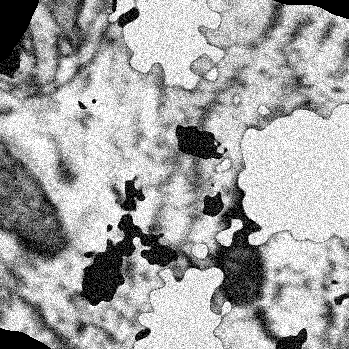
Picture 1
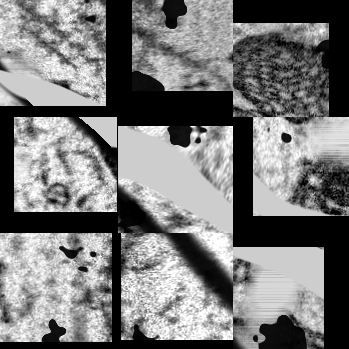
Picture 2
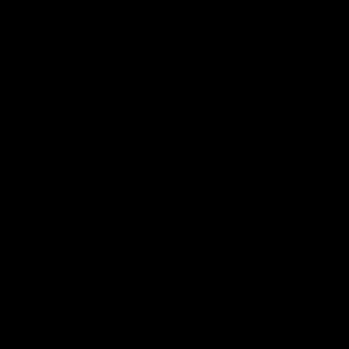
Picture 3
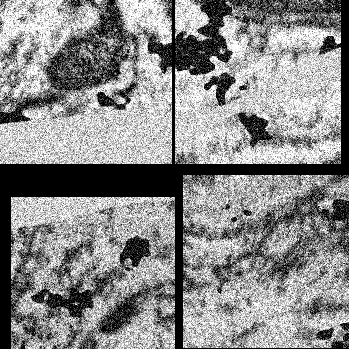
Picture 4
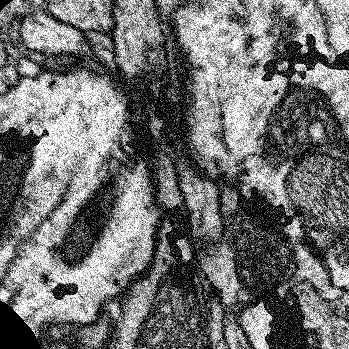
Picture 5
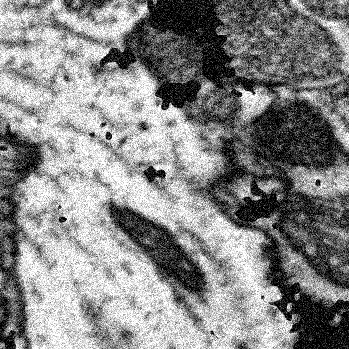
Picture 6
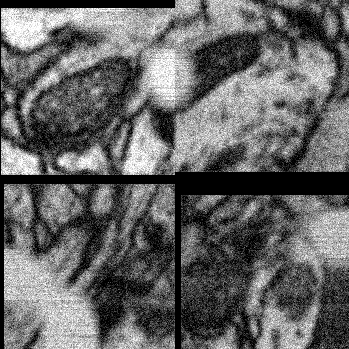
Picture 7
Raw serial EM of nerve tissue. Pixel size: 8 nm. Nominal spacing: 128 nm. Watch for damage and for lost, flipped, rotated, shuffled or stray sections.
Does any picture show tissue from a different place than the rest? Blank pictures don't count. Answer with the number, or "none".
none

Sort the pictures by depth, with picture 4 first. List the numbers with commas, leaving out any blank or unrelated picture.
4, 1, 2, 6, 5, 7

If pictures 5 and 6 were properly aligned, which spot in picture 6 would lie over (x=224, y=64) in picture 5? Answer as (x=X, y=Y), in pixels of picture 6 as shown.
(x=90, y=100)

